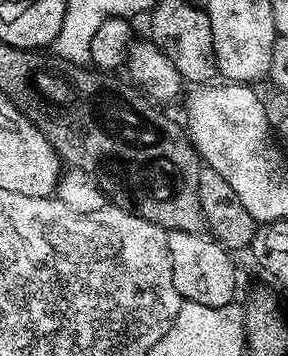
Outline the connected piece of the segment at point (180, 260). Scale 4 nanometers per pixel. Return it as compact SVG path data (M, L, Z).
M171 231L168 235L170 260L172 261L172 283L178 288L181 299L194 304L204 304L210 308L233 305L236 294L236 266L232 263L233 255L225 250L215 238L203 233L190 234L188 232Z

